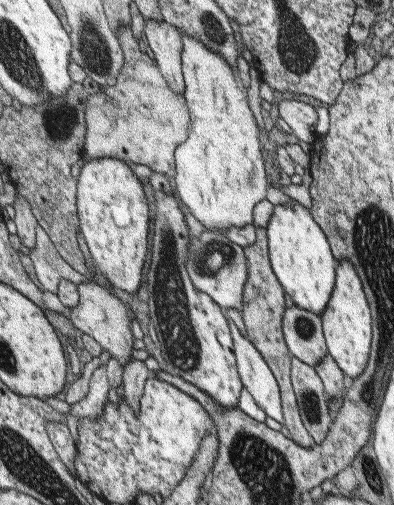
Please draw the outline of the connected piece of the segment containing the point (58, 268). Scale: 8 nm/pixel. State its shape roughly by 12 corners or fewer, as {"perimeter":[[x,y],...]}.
{"perimeter":[[37,231],[28,254],[45,291],[90,279],[62,257],[47,232]]}

